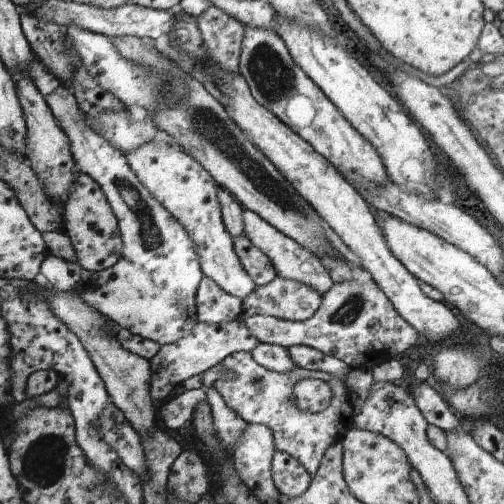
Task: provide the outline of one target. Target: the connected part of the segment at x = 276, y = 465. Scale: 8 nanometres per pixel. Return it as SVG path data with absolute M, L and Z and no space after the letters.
M277 450L271 465L274 482L282 496L296 498L308 490L313 477L296 457Z

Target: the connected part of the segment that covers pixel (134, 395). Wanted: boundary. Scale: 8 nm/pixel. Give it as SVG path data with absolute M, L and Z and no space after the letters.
M46 290L50 309L64 324L78 336L91 356L96 370L105 382L111 402L114 403L138 434L150 432L156 420L156 410L150 394L151 362L144 357L128 352L110 332L109 320L97 309L86 304L75 293Z

